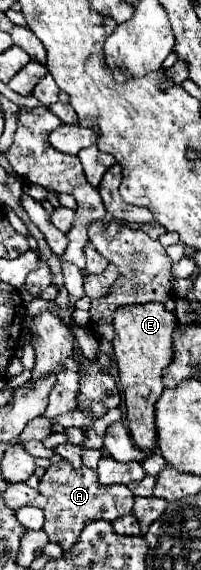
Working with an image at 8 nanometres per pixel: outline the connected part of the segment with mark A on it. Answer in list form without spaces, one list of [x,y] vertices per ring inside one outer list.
[[[66,461],[58,465],[50,465],[46,469],[46,475],[40,479],[40,485],[36,491],[48,499],[44,507],[42,531],[48,535],[50,543],[58,543],[64,551],[72,549],[72,545],[78,541],[80,531],[88,523],[98,521],[102,517],[112,523],[114,519],[132,513],[132,503],[134,503],[134,493],[128,487],[122,487],[122,485],[102,487],[98,483],[96,471],[84,465],[78,471],[70,471],[70,467],[66,467]]]

